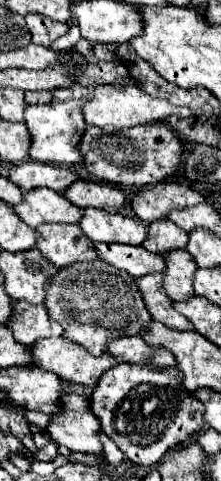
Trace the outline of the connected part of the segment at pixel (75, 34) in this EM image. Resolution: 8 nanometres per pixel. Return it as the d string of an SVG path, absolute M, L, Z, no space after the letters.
M68 20L68 26L70 26L70 32L68 32L66 36L58 38L58 40L52 44L54 50L70 50L70 48L80 40L80 30L78 30L78 26L76 26L74 22L70 24L70 20Z

